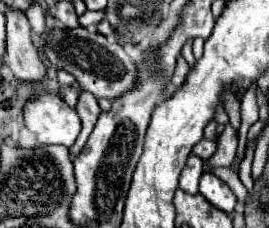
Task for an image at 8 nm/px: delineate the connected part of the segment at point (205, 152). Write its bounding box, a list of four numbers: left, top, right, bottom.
[194,139,218,159]

